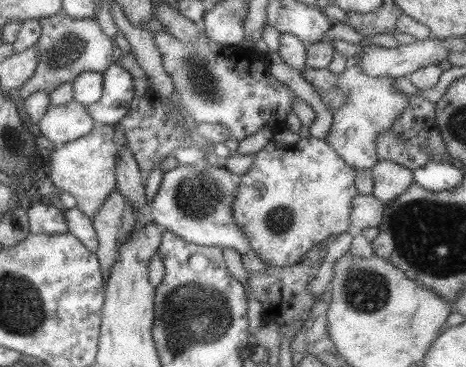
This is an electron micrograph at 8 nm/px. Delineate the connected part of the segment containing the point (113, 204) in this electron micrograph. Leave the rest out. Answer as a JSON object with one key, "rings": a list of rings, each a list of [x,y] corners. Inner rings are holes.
{"rings":[[[114,187],[98,211],[92,215],[91,223],[97,239],[95,254],[102,271],[103,283],[106,283],[110,267],[118,259],[118,247],[137,227],[134,207],[126,201],[126,197],[117,187]]]}

